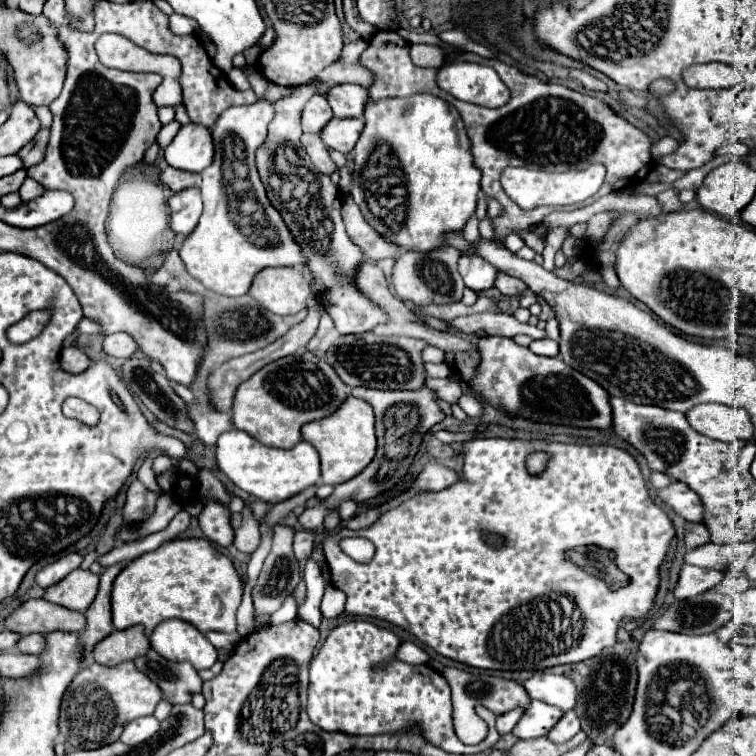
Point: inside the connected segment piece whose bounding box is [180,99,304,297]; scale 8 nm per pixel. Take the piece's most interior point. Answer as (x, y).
(227, 247)

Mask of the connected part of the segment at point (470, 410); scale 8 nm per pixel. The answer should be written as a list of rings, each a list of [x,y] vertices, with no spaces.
[[[462,395],[460,399],[458,399],[458,405],[466,411],[466,415],[470,415],[470,417],[476,417],[476,415],[482,415],[482,407],[480,407],[480,403],[472,397],[472,395]]]

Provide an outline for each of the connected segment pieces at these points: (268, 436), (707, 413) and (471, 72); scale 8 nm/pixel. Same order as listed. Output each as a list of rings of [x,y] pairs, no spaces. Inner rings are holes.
[[[306,351],[302,355],[292,355],[292,359],[278,359],[246,379],[236,391],[232,419],[236,429],[248,431],[260,443],[290,449],[300,443],[300,427],[304,423],[334,413],[346,397],[346,385],[336,377],[334,369],[324,359]]]
[[[696,405],[686,413],[688,423],[698,433],[704,433],[718,441],[752,441],[754,431],[744,409],[732,409],[726,405]]]
[[[472,62],[443,65],[438,85],[460,101],[487,108],[501,107],[510,99],[510,89],[493,68]]]

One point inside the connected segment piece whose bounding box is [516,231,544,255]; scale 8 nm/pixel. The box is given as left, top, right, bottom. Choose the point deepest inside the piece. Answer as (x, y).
(533, 241)

